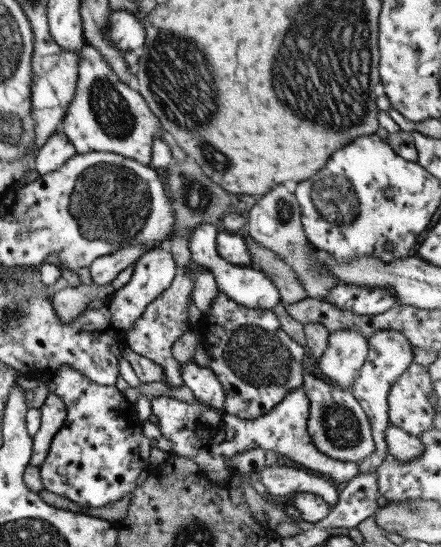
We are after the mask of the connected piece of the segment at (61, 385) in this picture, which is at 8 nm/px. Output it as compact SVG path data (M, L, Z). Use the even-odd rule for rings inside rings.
M60 367L45 387L64 403L66 417L50 441L47 456L37 467L43 489L83 509L103 507L132 492L136 477L149 464L150 450L134 406L116 387L91 383L70 367Z

